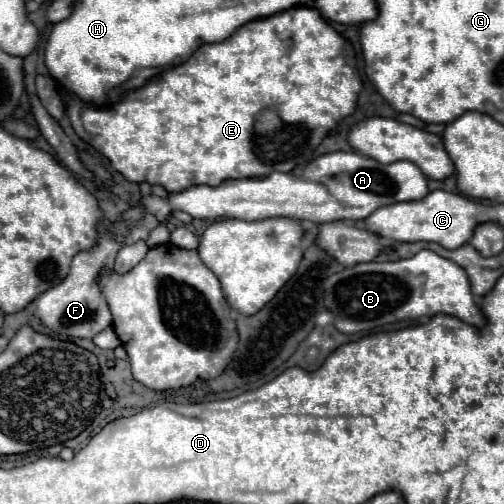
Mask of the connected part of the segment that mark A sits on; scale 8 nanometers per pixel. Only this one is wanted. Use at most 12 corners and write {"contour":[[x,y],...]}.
{"contour":[[358,152],[300,176],[224,180],[144,198],[164,222],[194,218],[332,222],[420,200],[412,162]]}

